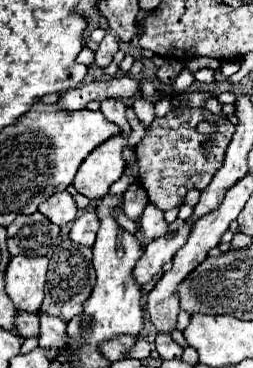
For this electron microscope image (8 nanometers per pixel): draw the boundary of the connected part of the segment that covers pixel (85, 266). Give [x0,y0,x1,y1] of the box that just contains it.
[42,239,96,321]

